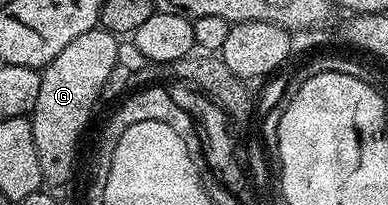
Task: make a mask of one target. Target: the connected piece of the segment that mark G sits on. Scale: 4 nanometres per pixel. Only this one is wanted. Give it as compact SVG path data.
M96 26L94 28L90 28L90 30L85 34L81 34L81 38L73 38L73 42L69 42L69 46L65 46L65 50L61 50L61 54L57 54L57 58L53 58L51 61L49 61L46 68L42 69L41 94L37 94L37 106L29 114L29 119L31 121L31 129L33 130L33 139L37 139L38 141L37 158L41 162L41 174L43 175L44 181L54 181L60 186L68 185L71 182L68 177L68 172L71 171L71 155L74 151L75 136L78 135L79 129L83 127L83 121L88 121L90 116L92 116L96 111L95 103L97 105L100 103L105 82L109 82L111 71L113 71L116 64L119 62L119 45L120 41L117 39L116 33L109 32L102 26Z

